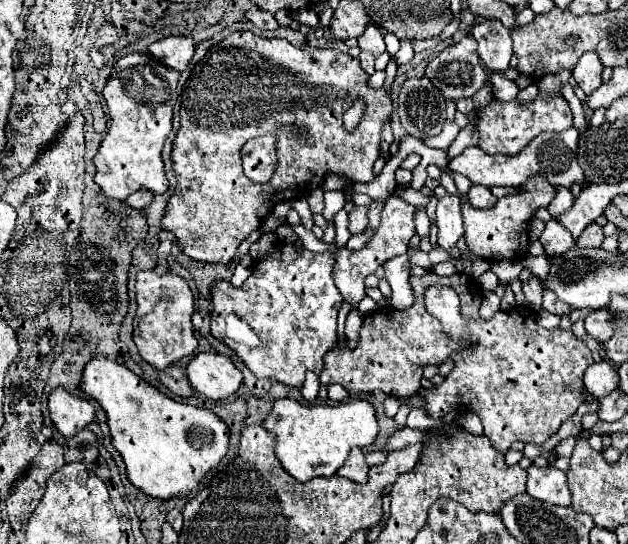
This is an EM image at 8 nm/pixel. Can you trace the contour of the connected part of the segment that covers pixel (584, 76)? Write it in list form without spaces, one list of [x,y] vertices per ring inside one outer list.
[[[583,54],[573,70],[573,78],[577,82],[577,86],[585,92],[585,94],[591,94],[593,90],[597,90],[603,80],[601,80],[601,72],[603,72],[603,62],[599,62],[599,56],[597,54]]]

